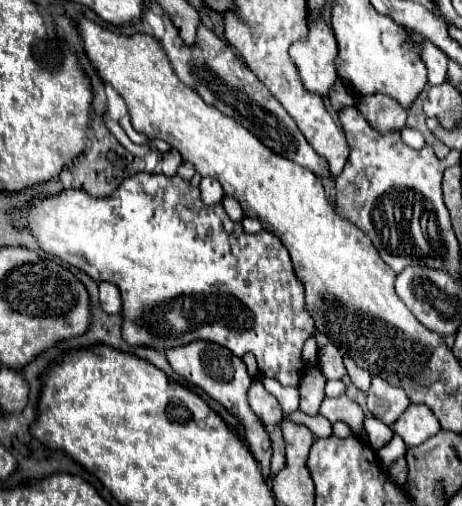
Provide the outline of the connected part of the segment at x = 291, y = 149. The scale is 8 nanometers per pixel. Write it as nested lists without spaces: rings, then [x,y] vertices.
[[[163,16],[163,22],[165,22],[165,36],[161,40],[161,46],[167,52],[177,76],[185,84],[195,88],[195,92],[199,92],[199,96],[203,96],[203,100],[213,104],[219,112],[243,124],[273,152],[305,166],[307,170],[315,172],[321,178],[331,176],[327,160],[319,156],[311,148],[311,144],[307,144],[305,136],[299,132],[299,128],[295,128],[295,122],[291,120],[291,116],[287,116],[287,112],[279,108],[279,102],[271,96],[271,92],[267,92],[267,88],[263,88],[263,84],[259,84],[259,80],[255,80],[255,76],[251,76],[251,72],[247,72],[243,64],[239,64],[239,56],[231,52],[231,46],[227,42],[217,38],[209,28],[201,24],[197,32],[197,44],[183,46],[183,40],[175,32],[175,26],[171,24],[171,20]]]

